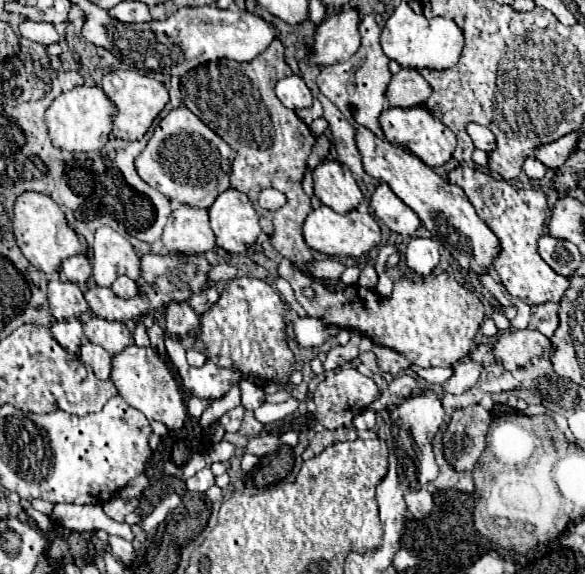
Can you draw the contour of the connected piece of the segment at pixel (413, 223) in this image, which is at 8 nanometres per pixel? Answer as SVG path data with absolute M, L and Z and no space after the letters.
M381 183L373 197L371 197L371 209L373 215L387 225L393 233L399 233L403 237L411 237L419 227L421 221L413 209L409 209L387 183Z

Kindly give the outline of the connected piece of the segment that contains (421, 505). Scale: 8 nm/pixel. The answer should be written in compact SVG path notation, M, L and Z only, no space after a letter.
M425 489L415 491L415 493L407 493L405 495L405 503L407 503L409 513L415 519L425 519L431 513L431 509L433 509L433 497Z

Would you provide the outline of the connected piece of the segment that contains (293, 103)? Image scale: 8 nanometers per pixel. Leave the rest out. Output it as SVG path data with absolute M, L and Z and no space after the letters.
M299 75L279 79L275 85L275 95L287 109L293 109L293 111L311 107L311 103L313 103L313 95Z

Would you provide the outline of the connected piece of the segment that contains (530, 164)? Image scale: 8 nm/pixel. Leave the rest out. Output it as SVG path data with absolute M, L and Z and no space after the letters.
M529 157L529 159L525 161L523 169L525 169L525 173L527 173L529 179L543 179L545 173L547 173L547 167L545 167L539 159L535 159L535 157Z

